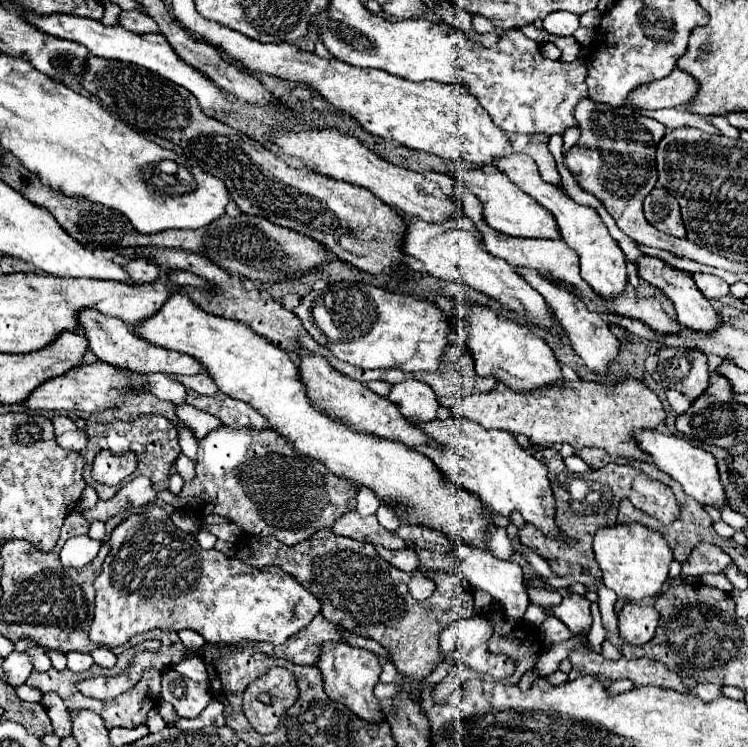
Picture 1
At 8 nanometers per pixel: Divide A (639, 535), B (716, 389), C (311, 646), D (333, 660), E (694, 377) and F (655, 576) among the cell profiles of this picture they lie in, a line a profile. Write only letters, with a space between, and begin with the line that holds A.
A F
B
C
D
E

